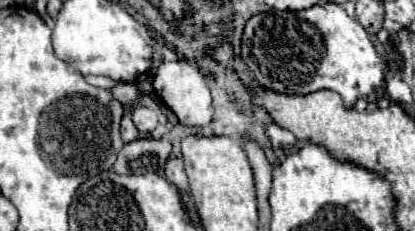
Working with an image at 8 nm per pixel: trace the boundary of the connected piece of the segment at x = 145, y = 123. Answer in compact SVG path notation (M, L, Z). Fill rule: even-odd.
M137 107L133 111L133 123L141 133L151 133L157 127L157 113L149 107Z

